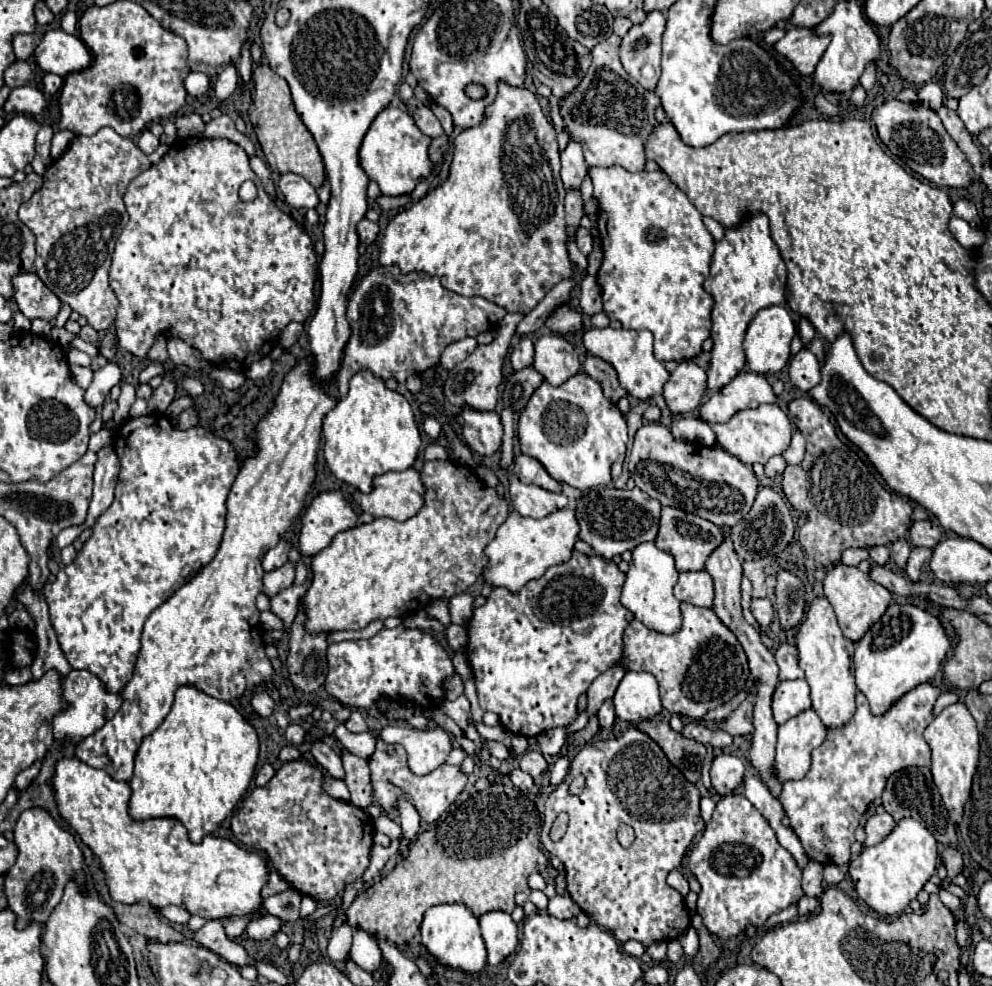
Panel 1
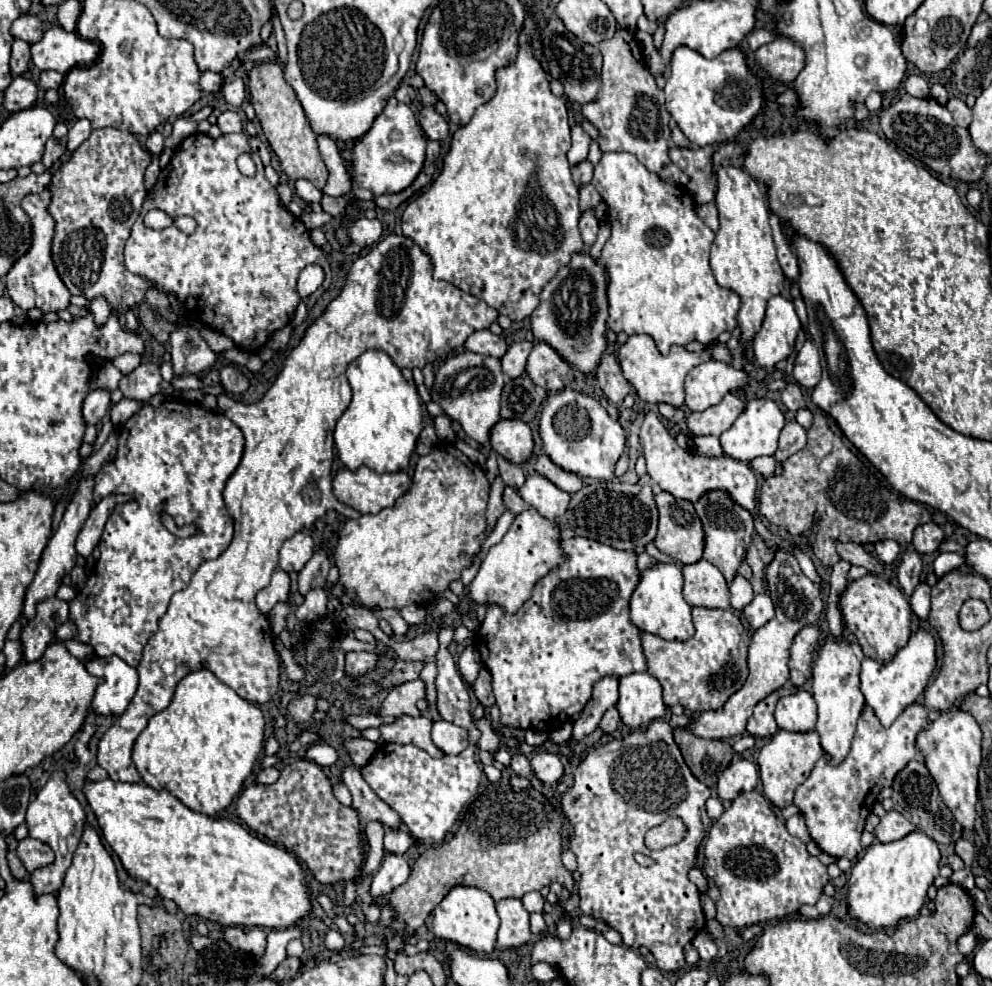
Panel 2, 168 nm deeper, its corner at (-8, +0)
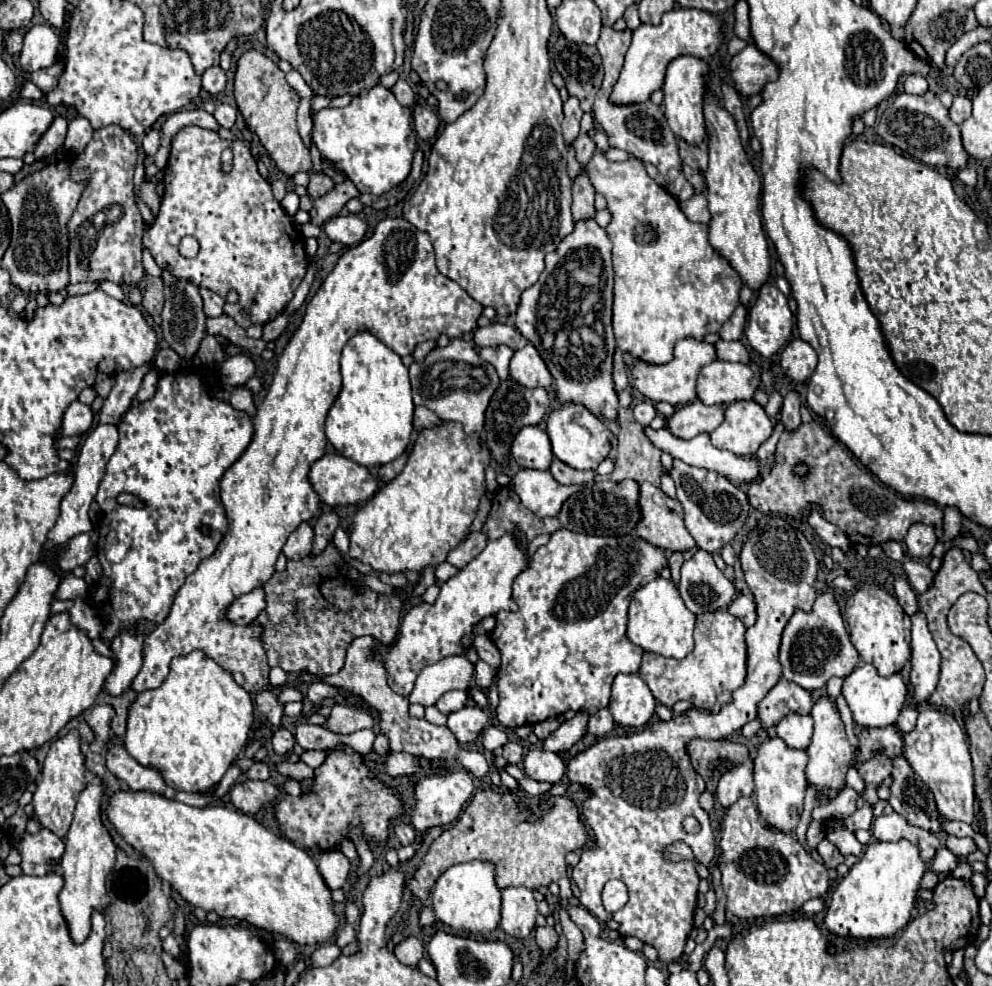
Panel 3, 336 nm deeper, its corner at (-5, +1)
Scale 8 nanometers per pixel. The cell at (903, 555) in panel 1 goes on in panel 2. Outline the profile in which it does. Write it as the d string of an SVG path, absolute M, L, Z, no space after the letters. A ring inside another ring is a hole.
M904 552L902 564L898 568L898 582L900 582L900 588L904 590L906 596L912 596L914 586L920 582L920 574L922 574L920 556L916 552Z

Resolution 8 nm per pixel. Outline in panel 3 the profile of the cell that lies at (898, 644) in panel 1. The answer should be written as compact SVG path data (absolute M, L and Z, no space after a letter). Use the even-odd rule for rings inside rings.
M861 663L851 675L845 677L843 683L843 695L845 701L849 705L849 709L853 711L853 719L859 727L887 727L893 725L895 719L899 717L905 699L907 699L907 685L903 681L901 671L889 675L889 677L881 677L877 673L877 669L873 665Z

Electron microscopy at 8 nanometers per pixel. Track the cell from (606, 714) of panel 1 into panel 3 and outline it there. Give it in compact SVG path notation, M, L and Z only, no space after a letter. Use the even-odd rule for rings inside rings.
M607 707L599 709L597 713L593 713L589 723L587 723L587 731L593 733L595 737L605 737L613 729L615 729L615 721L613 721L613 715L611 715L611 711Z

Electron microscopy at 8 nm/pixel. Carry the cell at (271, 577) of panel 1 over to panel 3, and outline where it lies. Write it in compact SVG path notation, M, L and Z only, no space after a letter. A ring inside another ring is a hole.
M257 587L251 593L235 599L231 603L231 609L227 611L227 617L231 617L231 621L239 623L239 625L247 625L251 621L255 621L255 617L267 607L265 601L265 589Z

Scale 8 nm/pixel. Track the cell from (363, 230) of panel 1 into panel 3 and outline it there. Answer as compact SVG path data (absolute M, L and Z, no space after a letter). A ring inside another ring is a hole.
M339 215L325 223L325 233L331 241L353 247L363 241L367 233L367 223L357 215Z

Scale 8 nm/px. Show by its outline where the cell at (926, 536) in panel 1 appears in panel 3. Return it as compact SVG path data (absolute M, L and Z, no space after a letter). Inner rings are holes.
M923 523L911 525L911 529L909 529L909 533L907 533L907 539L905 539L907 551L909 551L913 557L931 555L935 543L937 543L937 535L935 535L933 527L923 525Z

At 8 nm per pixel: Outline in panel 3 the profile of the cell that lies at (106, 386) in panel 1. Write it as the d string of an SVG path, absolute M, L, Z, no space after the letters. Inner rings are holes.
M77 399L65 411L59 435L85 435L91 427L93 427L91 405L85 405Z

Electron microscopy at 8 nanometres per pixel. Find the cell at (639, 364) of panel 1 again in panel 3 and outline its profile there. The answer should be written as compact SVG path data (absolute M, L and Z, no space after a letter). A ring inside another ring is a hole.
M683 339L675 345L675 355L669 363L663 365L655 365L655 363L647 363L643 359L633 359L633 367L631 367L631 379L633 379L633 387L639 389L647 399L659 403L659 401L667 401L673 407L677 405L687 405L691 401L695 401L695 379L699 375L699 369L707 363L711 363L715 359L715 347L705 343L705 341L697 341L697 339Z

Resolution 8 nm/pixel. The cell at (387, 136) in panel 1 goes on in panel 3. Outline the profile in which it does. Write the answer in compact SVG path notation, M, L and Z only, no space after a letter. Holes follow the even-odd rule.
M383 85L355 97L347 107L313 113L313 139L325 159L331 159L359 189L359 193L383 195L401 185L413 163L417 135L411 125L411 109L401 107Z

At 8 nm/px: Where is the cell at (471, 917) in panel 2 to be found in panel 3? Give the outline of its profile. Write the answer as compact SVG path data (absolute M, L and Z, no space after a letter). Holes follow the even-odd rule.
M471 861L453 865L447 869L435 883L431 893L433 911L437 921L445 927L459 933L491 933L499 925L499 909L501 909L501 891L495 885L495 867L483 861Z

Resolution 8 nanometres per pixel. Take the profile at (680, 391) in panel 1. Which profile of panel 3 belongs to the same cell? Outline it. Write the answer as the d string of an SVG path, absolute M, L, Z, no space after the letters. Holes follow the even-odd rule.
M711 361L699 371L697 399L705 405L729 405L739 399L751 399L759 387L759 379L745 363Z

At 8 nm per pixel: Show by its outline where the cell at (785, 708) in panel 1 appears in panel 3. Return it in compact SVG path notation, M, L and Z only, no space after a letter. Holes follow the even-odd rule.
M789 713L775 727L777 735L795 749L807 749L813 735L813 719L803 713Z

